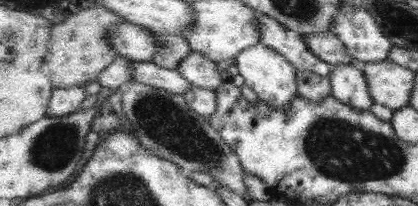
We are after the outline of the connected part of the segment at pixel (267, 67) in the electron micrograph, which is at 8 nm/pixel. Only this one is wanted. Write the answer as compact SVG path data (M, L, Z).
M256 44L251 48L243 49L243 52L234 58L234 65L247 87L252 89L257 99L267 105L282 108L298 96L297 84L295 84L296 67L291 66L285 58L279 56L279 53L274 53L269 47Z

